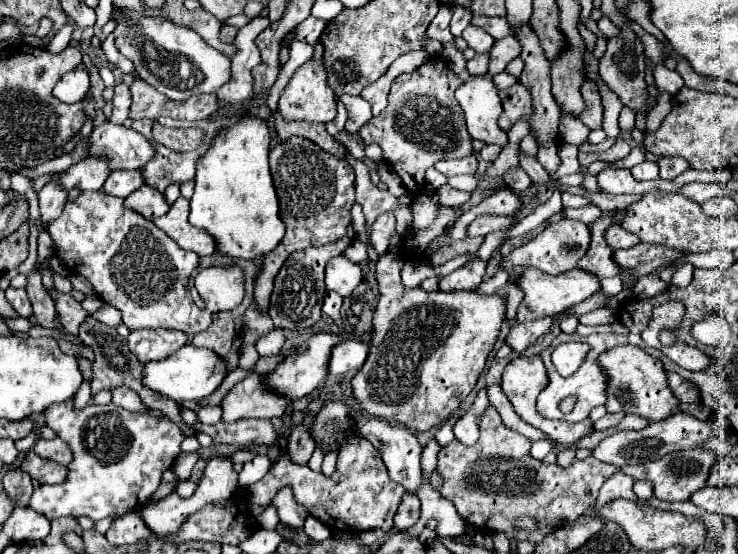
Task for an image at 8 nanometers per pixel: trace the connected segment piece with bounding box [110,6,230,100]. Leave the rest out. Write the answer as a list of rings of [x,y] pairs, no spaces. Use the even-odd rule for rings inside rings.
[[[114,8],[110,20],[116,22],[114,46],[122,56],[134,62],[136,74],[172,100],[186,100],[192,94],[218,92],[230,78],[230,60],[216,48],[208,46],[188,26],[178,26],[162,16],[138,16],[126,8]]]

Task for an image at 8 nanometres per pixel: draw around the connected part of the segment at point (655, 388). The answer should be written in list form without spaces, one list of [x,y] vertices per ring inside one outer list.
[[[618,346],[608,352],[604,352],[598,362],[606,368],[606,374],[610,378],[608,382],[608,412],[624,412],[624,414],[636,414],[646,418],[648,422],[666,420],[674,412],[680,410],[680,400],[674,396],[666,382],[666,372],[662,368],[662,362],[644,350],[636,346]]]

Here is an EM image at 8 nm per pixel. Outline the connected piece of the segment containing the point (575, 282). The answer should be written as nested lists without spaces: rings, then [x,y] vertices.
[[[526,268],[522,272],[520,286],[524,290],[524,300],[518,306],[518,316],[516,316],[518,322],[544,318],[544,316],[558,316],[558,314],[566,312],[568,308],[584,302],[586,298],[590,298],[590,296],[594,296],[594,294],[598,294],[602,290],[600,278],[592,276],[590,272],[586,272],[582,268],[574,268],[574,270],[558,274],[558,276],[538,272],[538,268]]]

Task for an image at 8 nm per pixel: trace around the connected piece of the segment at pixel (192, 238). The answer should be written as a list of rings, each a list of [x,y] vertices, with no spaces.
[[[178,198],[164,216],[154,220],[154,224],[162,228],[180,248],[192,250],[198,256],[212,256],[216,252],[214,238],[208,232],[202,232],[202,228],[194,228],[188,222],[188,212],[190,200]]]

